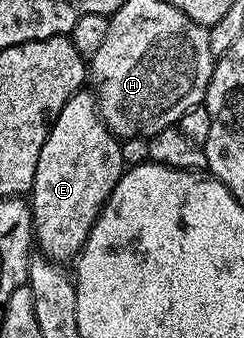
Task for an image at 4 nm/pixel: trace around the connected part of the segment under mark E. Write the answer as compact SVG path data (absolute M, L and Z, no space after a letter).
M90 91L72 94L51 123L40 159L36 159L36 179L28 194L32 237L41 256L59 263L77 258L90 234L90 228L127 165L121 157L122 141L102 120L98 98Z

